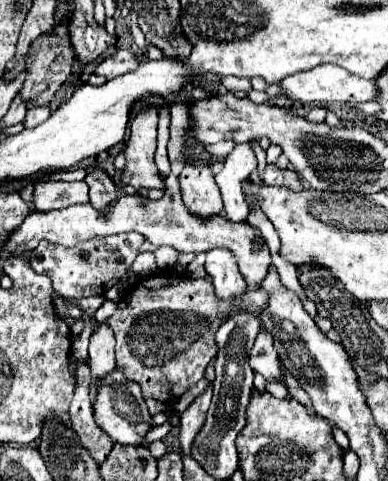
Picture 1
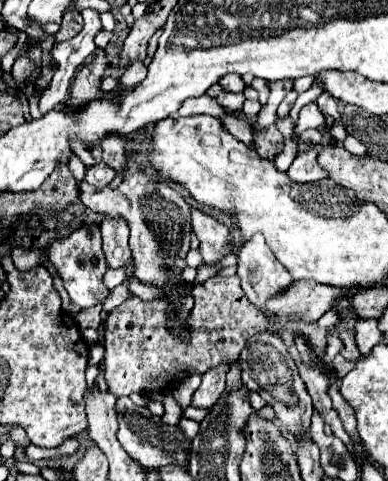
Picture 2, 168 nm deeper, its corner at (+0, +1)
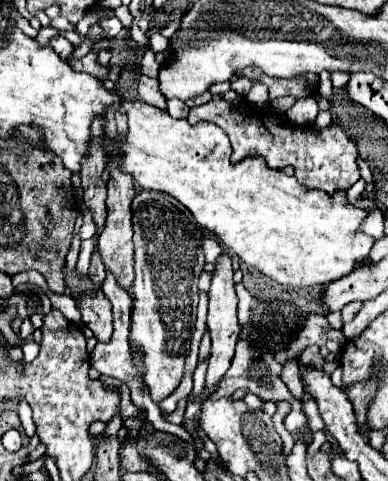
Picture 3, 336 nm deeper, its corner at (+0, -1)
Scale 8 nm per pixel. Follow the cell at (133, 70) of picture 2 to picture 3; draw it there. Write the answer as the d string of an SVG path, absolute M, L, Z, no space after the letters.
M142 75L138 81L138 95L144 103L158 107L158 109L166 109L166 97L160 93L156 79Z

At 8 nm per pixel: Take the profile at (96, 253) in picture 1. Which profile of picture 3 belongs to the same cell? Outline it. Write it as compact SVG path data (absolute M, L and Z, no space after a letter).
M94 291L92 295L80 297L78 309L82 313L82 323L92 329L94 337L100 343L108 343L112 339L112 309L104 293Z

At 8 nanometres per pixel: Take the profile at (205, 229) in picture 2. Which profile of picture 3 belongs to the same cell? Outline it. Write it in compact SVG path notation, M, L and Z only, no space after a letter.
M222 253L218 263L216 263L216 273L212 277L212 287L210 287L210 305L208 305L208 329L212 335L212 353L208 359L208 375L206 375L206 389L214 389L220 379L224 377L224 373L230 367L230 361L234 357L234 347L240 335L240 323L236 317L236 305L238 305L238 297L234 291L234 281L232 281L232 261L228 257L228 253Z

